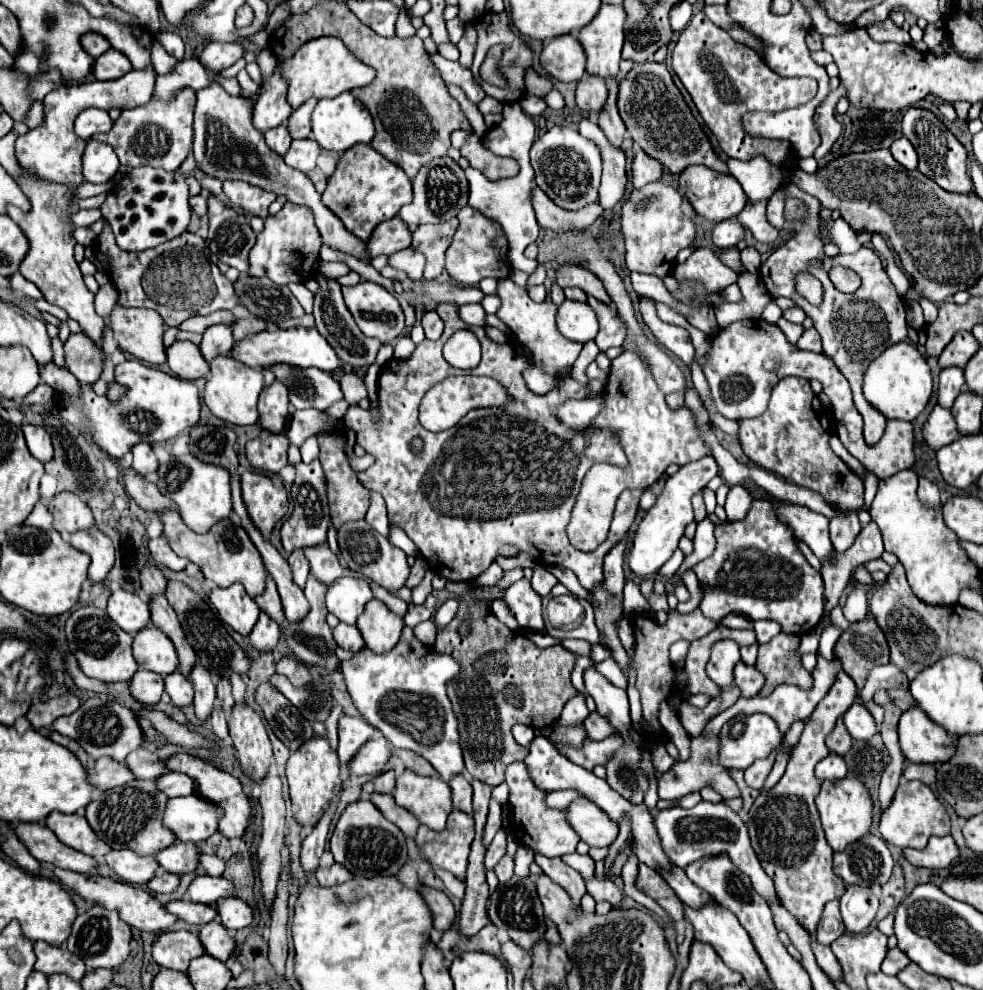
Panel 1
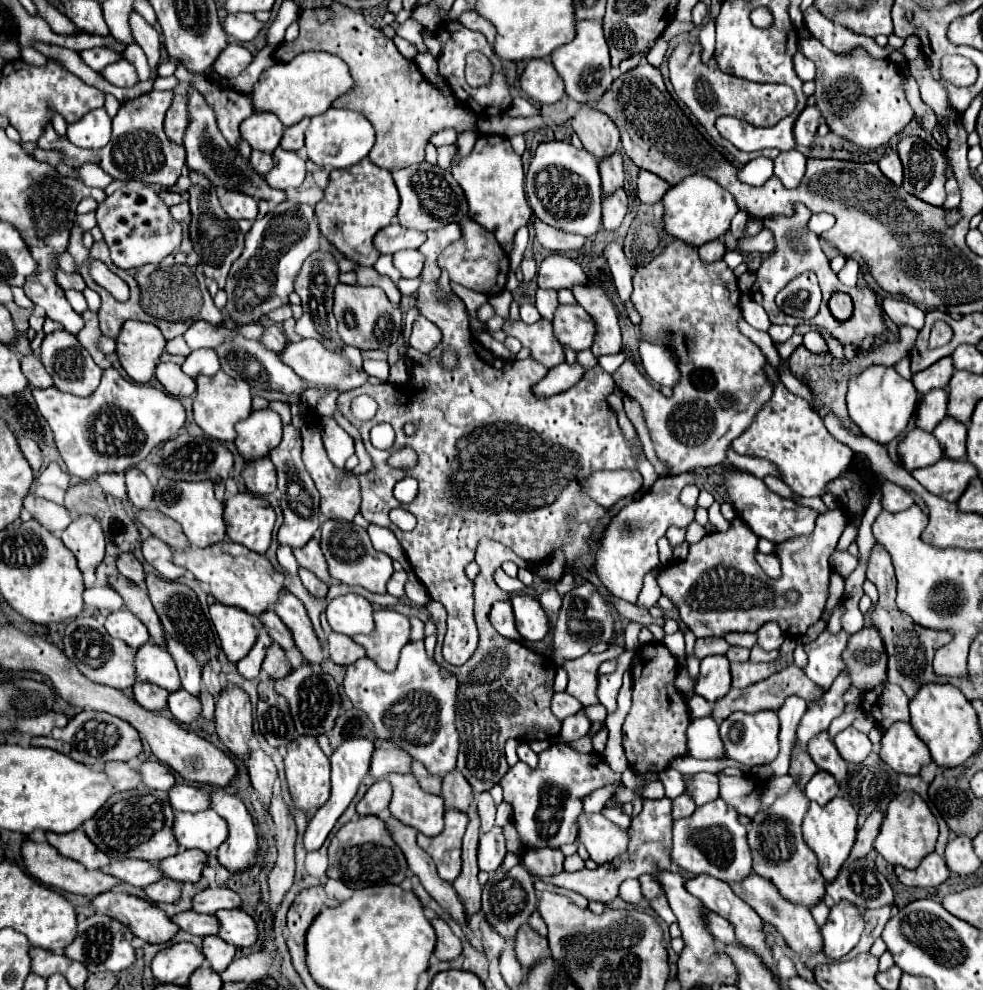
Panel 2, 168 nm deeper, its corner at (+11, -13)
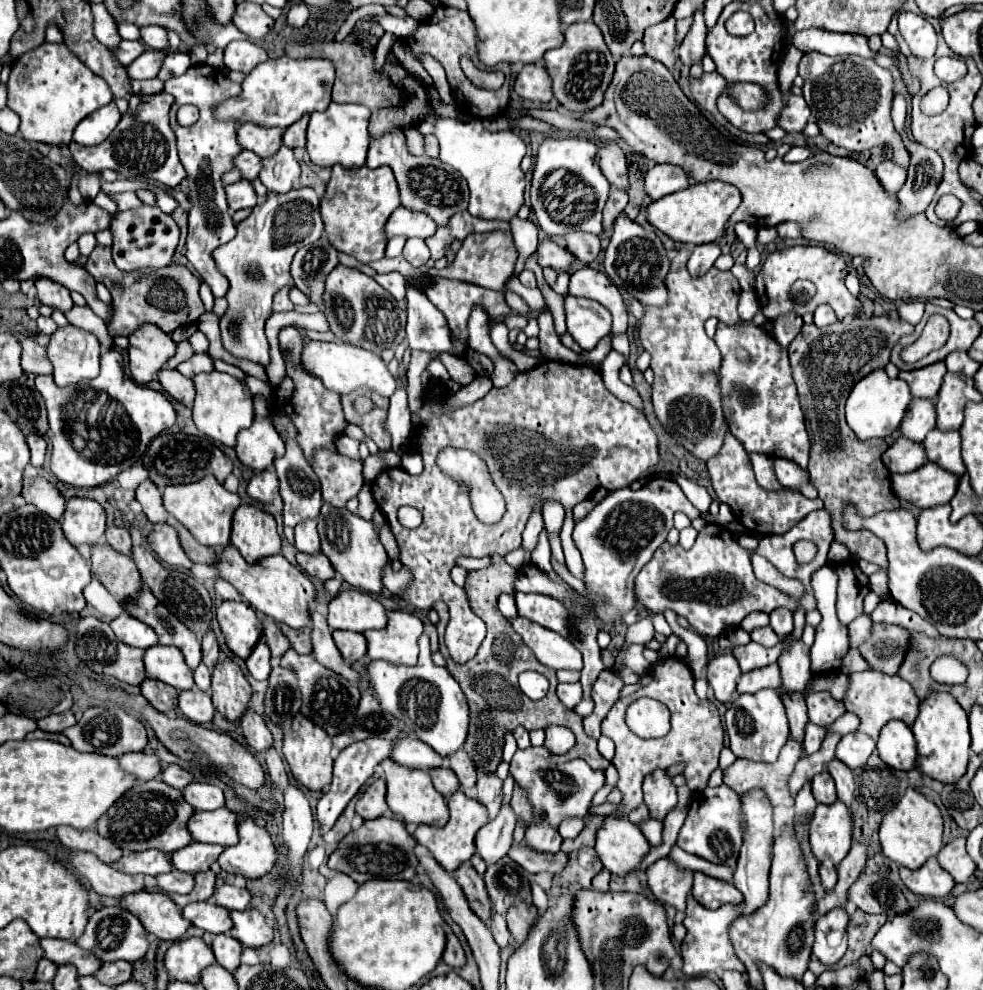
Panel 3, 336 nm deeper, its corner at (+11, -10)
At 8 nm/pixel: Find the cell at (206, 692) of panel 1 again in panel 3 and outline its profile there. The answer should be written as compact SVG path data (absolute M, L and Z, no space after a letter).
M145 584L133 598L127 598L123 602L123 608L133 618L151 626L159 636L159 644L177 646L183 652L185 662L191 670L199 666L201 642L197 640L195 632L189 630L181 620L177 620L177 616L173 616L173 612L169 612Z

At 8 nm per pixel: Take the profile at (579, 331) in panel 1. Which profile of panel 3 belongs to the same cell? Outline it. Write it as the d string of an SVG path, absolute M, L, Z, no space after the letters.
M565 298L567 332L581 346L581 350L593 350L597 342L611 334L611 314L599 302L589 298Z

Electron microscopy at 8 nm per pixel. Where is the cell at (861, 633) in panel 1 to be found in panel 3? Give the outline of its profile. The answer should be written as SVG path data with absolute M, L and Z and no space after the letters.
M873 624L871 638L863 642L859 650L873 670L885 674L897 674L909 650L909 640L911 640L909 630L901 626Z

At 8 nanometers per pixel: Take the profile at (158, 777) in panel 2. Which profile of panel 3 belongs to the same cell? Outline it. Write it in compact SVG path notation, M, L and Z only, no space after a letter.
M167 764L167 766L163 768L163 772L161 772L159 780L167 782L167 784L169 784L169 786L173 786L173 788L183 790L187 784L191 784L191 782L193 782L193 774L191 774L189 770L185 770L185 768L177 766L177 764Z

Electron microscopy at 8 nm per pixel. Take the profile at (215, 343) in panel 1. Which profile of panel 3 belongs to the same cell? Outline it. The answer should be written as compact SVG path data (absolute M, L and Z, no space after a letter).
M193 354L189 360L181 362L177 370L187 378L193 378L195 374L201 374L201 372L213 372L213 360L209 358L209 354Z

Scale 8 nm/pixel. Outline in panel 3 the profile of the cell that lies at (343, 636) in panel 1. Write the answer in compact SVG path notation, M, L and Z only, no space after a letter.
M333 630L333 640L343 654L347 664L357 662L367 654L367 642L365 636L359 632L347 632L347 630Z

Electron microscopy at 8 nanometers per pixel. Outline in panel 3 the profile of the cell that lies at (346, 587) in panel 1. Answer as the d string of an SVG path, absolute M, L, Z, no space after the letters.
M343 590L329 602L329 626L339 630L381 630L387 626L383 604L361 590Z

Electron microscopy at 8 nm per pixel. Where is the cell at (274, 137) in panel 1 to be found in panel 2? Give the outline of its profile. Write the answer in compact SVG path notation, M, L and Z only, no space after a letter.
M253 151L251 153L251 163L253 163L253 169L261 175L265 175L267 171L273 169L273 155L271 153L263 153L263 151Z

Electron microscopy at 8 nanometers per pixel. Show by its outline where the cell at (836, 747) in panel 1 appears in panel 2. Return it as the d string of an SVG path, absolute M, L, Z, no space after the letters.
M823 731L821 735L813 737L809 743L809 755L815 761L819 769L829 771L837 781L841 781L847 773L847 763L841 759L839 751L835 749L835 743L829 739L829 733Z

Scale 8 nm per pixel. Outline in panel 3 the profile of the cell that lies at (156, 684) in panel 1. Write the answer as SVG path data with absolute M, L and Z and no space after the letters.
M143 680L141 684L141 694L151 702L153 708L157 708L159 712L173 712L177 708L177 694L179 690L175 690L173 686L169 684L163 684L159 680Z

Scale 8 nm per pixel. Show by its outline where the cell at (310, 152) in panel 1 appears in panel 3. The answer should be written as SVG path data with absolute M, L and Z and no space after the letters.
M281 146L281 150L271 156L265 158L263 168L259 172L259 180L267 186L269 192L279 192L285 194L293 188L293 182L299 180L299 162L293 156L293 150L287 146Z

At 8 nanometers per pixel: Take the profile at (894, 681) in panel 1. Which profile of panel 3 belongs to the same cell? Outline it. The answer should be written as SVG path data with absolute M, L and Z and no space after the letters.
M829 732L827 738L823 740L821 748L815 754L805 754L797 762L797 766L795 766L795 770L793 770L791 778L789 778L789 790L791 792L799 792L807 780L811 780L815 774L821 774L821 770L827 770L827 764L835 756L835 746L837 746L839 738L841 736Z

